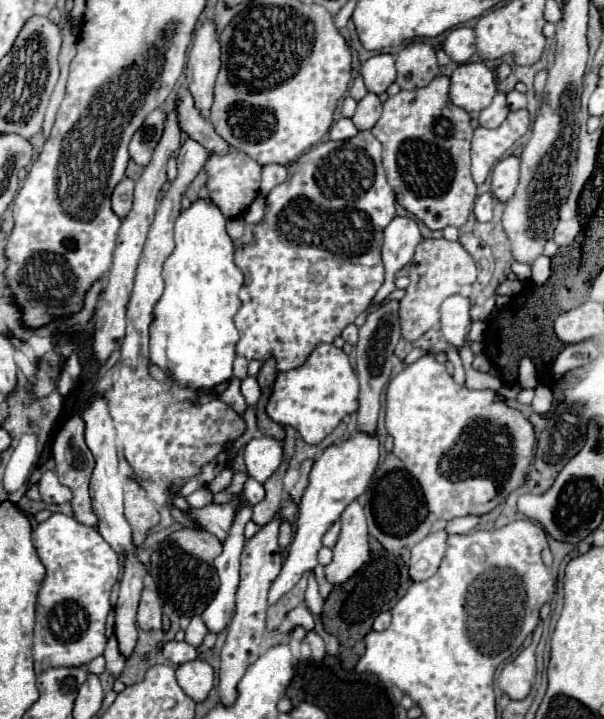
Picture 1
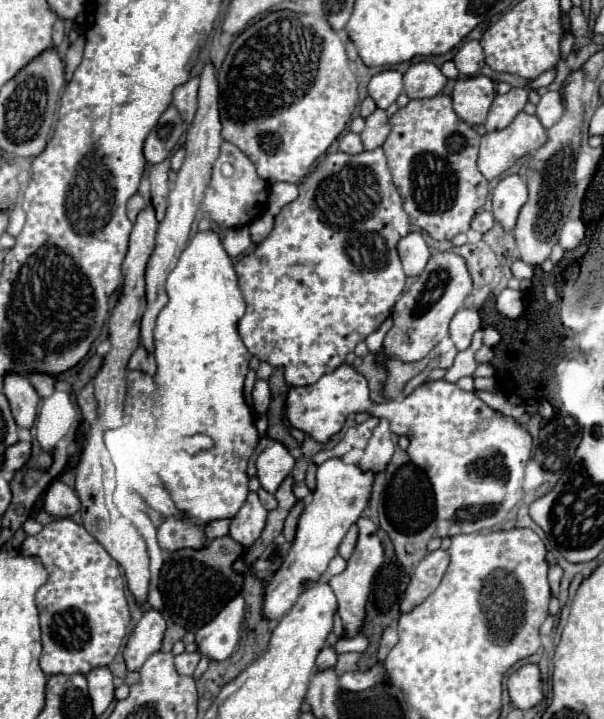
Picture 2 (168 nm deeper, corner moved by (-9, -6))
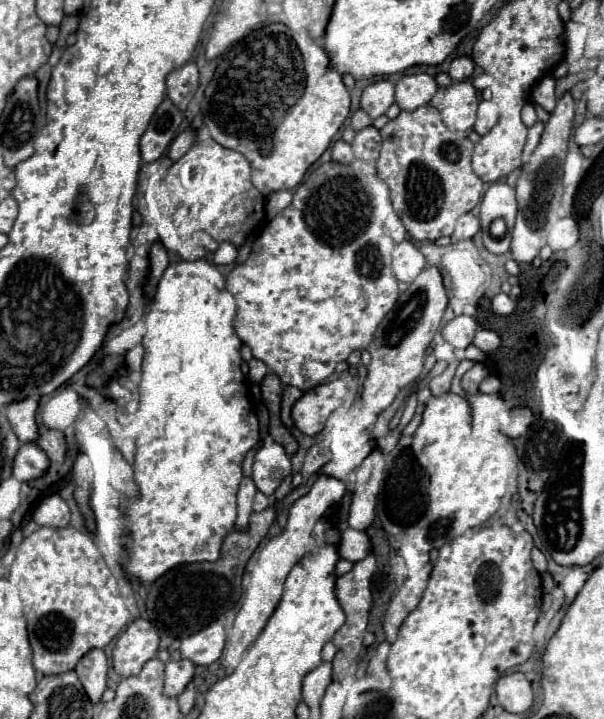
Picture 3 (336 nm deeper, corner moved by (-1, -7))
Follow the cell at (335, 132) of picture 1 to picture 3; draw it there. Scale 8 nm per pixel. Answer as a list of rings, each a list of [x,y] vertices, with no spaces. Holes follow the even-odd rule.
[[[343,139],[335,141],[333,143],[333,161],[339,161],[339,163],[351,163],[355,159],[353,155],[353,149],[349,143],[345,143]]]

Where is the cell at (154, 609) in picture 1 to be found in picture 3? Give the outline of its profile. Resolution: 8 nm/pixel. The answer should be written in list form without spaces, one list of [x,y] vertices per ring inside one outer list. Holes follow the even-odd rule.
[[[135,619],[117,637],[113,647],[113,669],[121,677],[141,671],[145,661],[153,659],[159,649],[159,633],[147,619]]]

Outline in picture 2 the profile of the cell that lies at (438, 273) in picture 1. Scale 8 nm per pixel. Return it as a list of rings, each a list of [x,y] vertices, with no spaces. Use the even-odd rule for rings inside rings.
[[[439,252],[429,258],[427,268],[419,278],[403,292],[393,310],[393,326],[383,340],[383,356],[387,360],[417,362],[425,358],[443,336],[449,332],[449,322],[453,314],[463,306],[467,294],[471,292],[471,276],[463,258],[453,252]]]

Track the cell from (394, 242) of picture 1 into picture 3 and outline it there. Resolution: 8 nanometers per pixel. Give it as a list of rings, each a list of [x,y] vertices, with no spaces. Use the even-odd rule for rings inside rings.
[[[405,239],[393,249],[393,273],[399,281],[411,283],[421,273],[423,267],[425,267],[425,257],[413,245],[413,241]]]

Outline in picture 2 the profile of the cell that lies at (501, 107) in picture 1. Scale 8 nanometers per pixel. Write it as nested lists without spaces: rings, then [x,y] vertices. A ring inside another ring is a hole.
[[[513,88],[511,92],[507,92],[503,96],[495,96],[489,116],[485,120],[485,128],[489,132],[505,128],[523,110],[525,104],[527,104],[527,90],[525,88]]]

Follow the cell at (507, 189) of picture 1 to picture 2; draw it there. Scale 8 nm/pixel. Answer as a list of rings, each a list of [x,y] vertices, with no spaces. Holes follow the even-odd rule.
[[[519,174],[505,176],[493,190],[493,216],[505,232],[515,228],[521,206],[527,202],[527,184]]]

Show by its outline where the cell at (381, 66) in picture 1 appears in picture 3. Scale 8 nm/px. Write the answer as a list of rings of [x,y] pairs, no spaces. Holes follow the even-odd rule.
[[[387,79],[367,85],[361,95],[361,109],[365,109],[373,119],[377,119],[391,107],[393,91],[395,91],[395,85]]]

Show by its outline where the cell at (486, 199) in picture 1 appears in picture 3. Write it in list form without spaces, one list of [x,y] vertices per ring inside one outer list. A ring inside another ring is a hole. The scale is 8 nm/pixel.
[[[465,213],[463,217],[459,217],[457,221],[457,227],[455,227],[455,233],[451,235],[453,241],[461,241],[461,239],[471,239],[477,231],[481,229],[479,225],[479,219],[473,215],[473,213]]]

